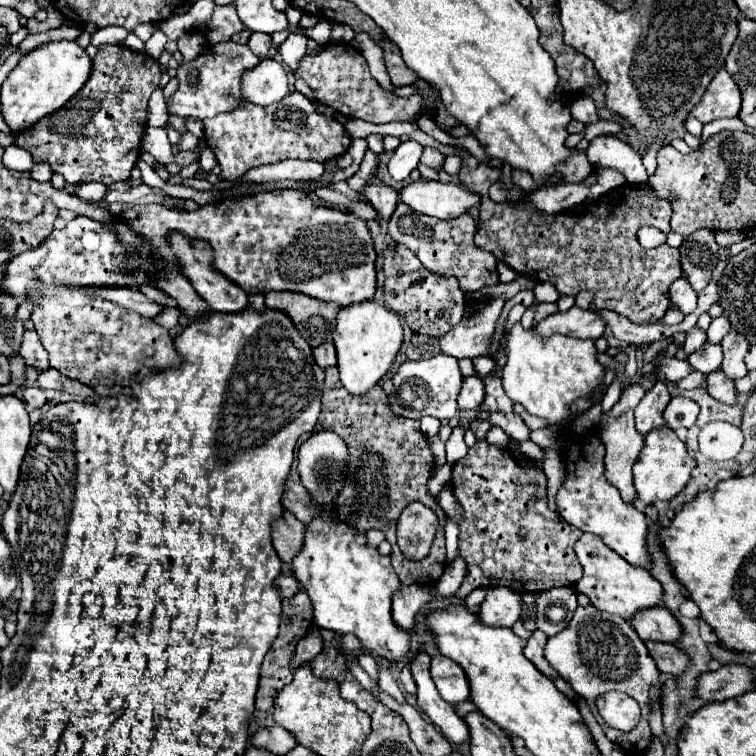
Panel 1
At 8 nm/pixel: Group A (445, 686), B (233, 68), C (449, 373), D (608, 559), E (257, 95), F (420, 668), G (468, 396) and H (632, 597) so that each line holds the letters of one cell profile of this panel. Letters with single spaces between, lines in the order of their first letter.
A
B
C
D H
E
F
G

